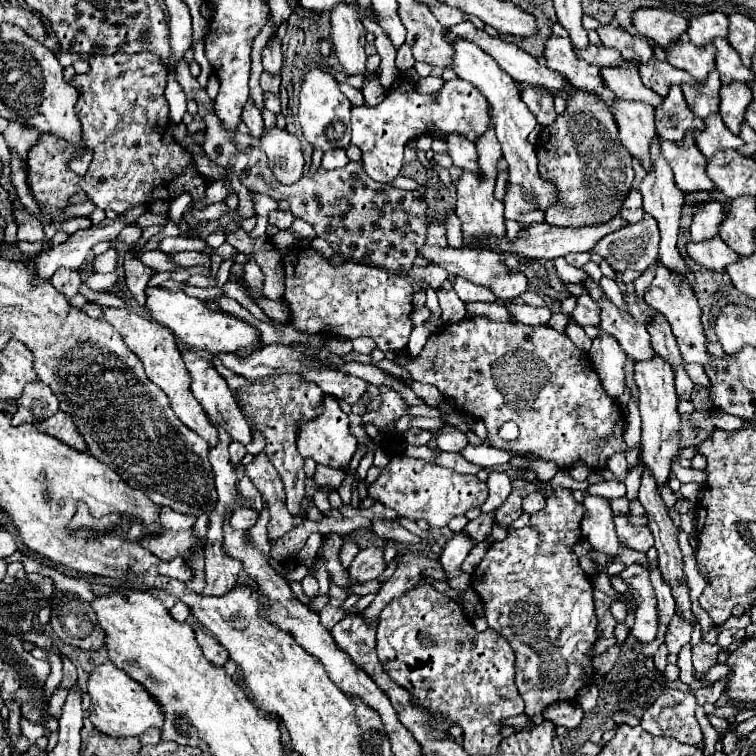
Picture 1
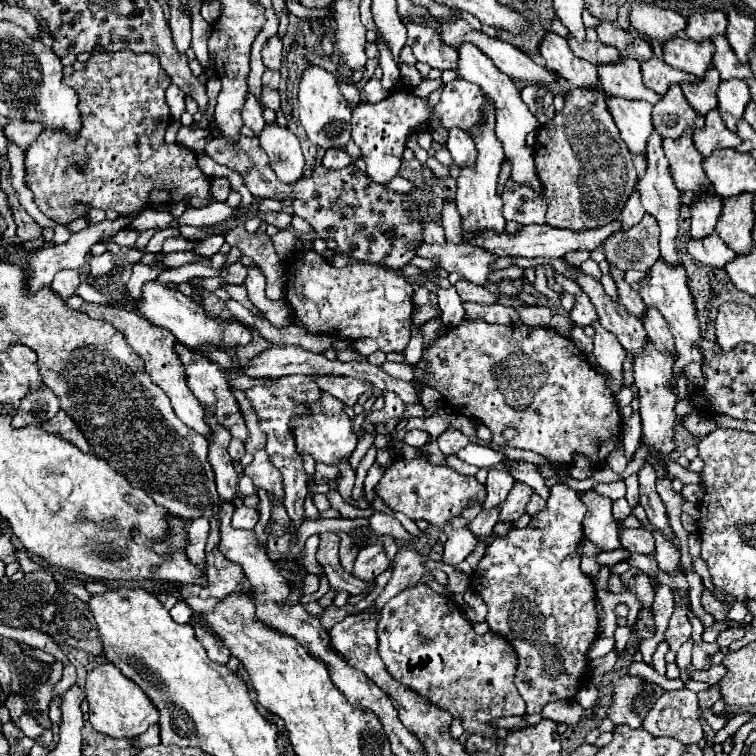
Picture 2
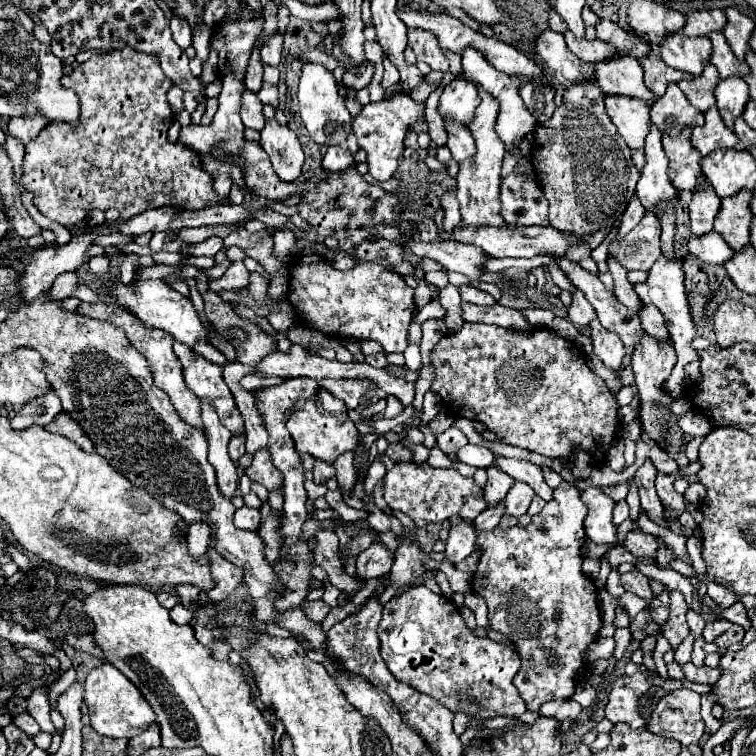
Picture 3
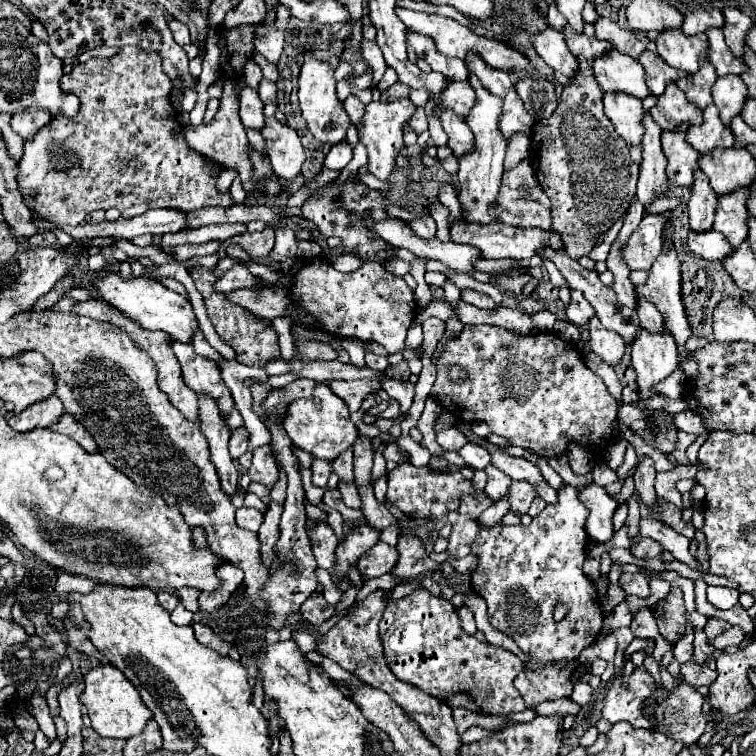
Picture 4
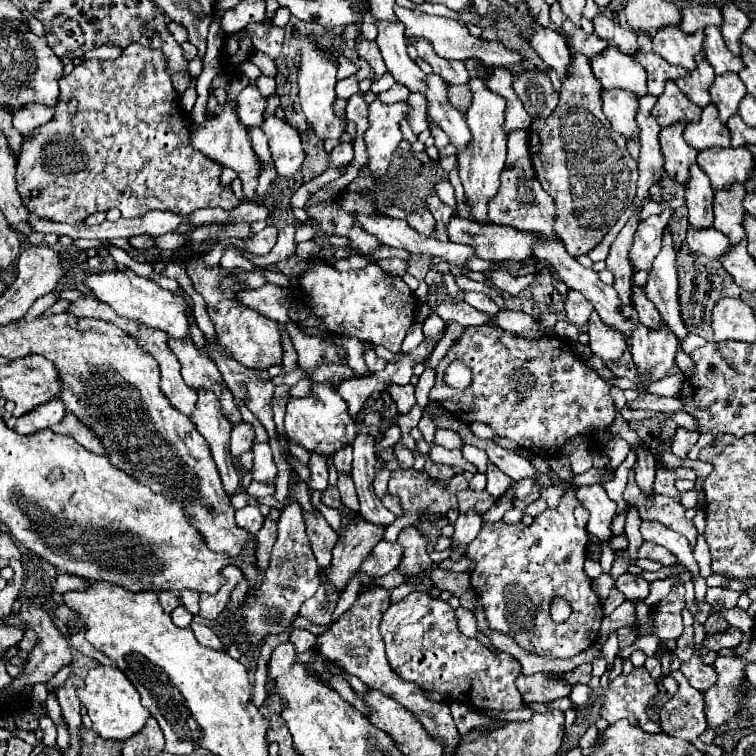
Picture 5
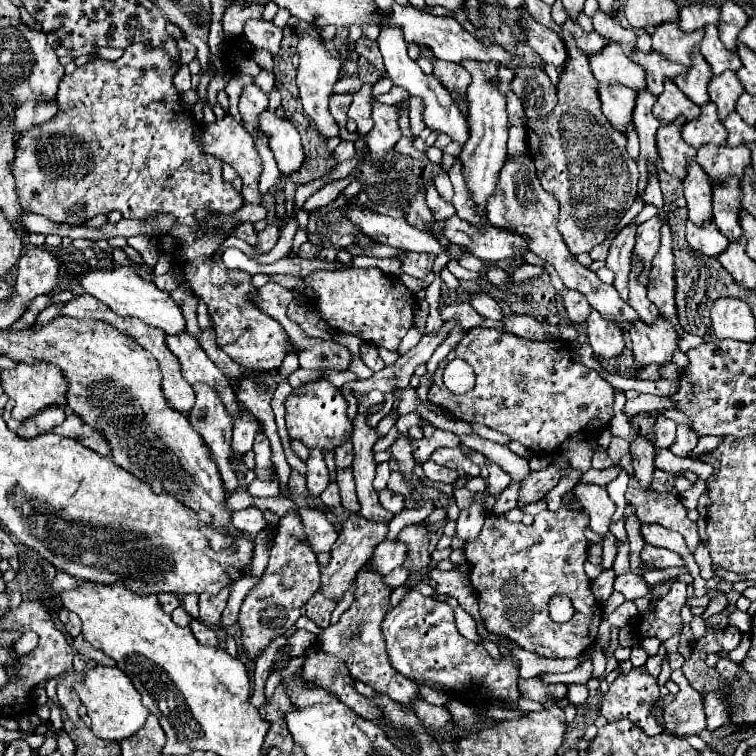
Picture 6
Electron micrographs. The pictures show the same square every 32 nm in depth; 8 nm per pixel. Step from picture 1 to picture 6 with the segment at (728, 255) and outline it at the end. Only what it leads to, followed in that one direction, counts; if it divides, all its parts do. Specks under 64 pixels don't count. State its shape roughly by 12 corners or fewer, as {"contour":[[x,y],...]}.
{"contour":[[686,224],[692,250],[720,256],[728,238],[716,224]]}

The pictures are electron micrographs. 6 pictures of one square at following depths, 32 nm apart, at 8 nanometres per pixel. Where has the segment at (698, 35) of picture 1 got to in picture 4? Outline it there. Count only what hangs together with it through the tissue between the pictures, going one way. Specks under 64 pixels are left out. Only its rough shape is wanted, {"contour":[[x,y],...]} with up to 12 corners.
{"contour":[[698,8],[684,14],[688,36],[724,26],[718,8]]}

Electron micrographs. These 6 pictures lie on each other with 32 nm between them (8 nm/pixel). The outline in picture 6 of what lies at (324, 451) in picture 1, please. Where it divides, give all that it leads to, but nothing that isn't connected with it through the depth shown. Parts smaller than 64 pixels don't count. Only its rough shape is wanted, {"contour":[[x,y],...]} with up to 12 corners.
{"contour":[[328,380],[286,400],[286,428],[306,448],[352,438],[346,400]]}

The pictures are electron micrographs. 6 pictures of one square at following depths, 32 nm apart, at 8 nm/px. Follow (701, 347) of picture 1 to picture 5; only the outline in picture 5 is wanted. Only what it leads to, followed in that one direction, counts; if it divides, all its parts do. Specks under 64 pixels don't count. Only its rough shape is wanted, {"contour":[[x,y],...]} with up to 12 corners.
{"contour":[[666,228],[642,290],[682,342],[690,332],[680,318],[678,262]]}

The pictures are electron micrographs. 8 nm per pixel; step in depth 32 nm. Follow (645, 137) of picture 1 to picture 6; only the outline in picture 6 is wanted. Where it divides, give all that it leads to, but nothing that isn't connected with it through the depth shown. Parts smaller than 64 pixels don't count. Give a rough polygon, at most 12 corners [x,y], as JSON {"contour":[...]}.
{"contour":[[600,84],[604,116],[618,132],[632,126],[634,90]]}

